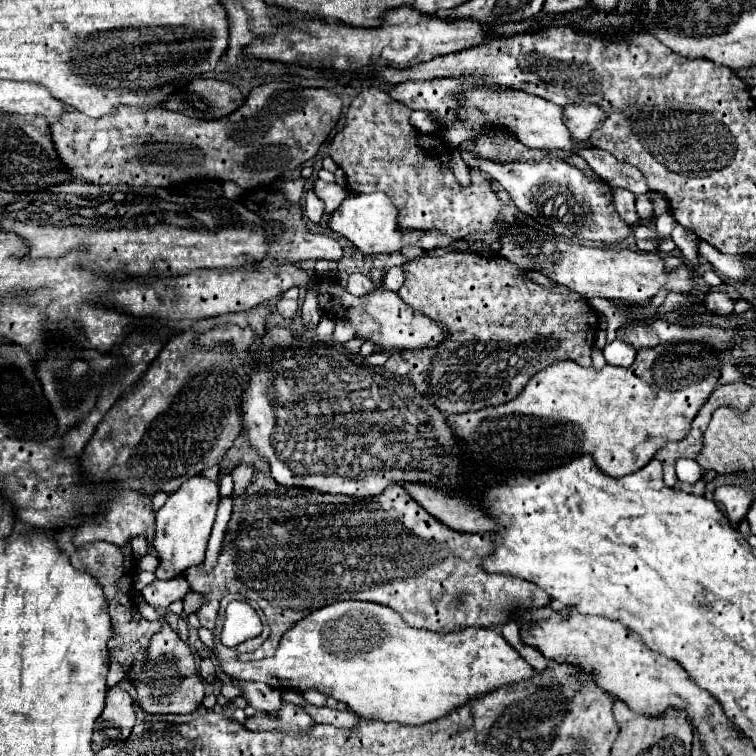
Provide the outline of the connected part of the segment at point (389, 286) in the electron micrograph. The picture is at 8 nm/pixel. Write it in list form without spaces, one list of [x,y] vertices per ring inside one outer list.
[[[400,266],[390,268],[390,270],[388,270],[388,274],[384,276],[384,286],[386,286],[386,290],[398,292],[398,290],[400,290],[400,286],[402,286],[402,282],[404,282],[404,278],[402,278],[402,276],[404,276],[404,274],[402,274],[402,268],[400,268]]]

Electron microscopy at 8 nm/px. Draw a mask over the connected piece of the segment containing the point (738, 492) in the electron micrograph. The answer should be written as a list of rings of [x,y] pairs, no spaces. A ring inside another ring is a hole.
[[[720,486],[714,490],[712,498],[720,506],[724,506],[724,512],[732,524],[738,524],[752,504],[752,492],[742,490],[738,486]]]

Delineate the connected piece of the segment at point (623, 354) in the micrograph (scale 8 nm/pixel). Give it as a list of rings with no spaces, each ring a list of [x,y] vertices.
[[[614,340],[604,348],[604,358],[612,366],[630,366],[636,358],[636,348],[622,340]]]

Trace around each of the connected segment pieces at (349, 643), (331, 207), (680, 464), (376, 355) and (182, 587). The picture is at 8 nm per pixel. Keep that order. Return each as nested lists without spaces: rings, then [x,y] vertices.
[[[239,593],[226,594],[220,602],[220,611],[216,619],[214,639],[216,640],[216,660],[220,662],[222,672],[232,678],[246,682],[264,682],[278,690],[318,690],[328,694],[354,710],[358,716],[380,722],[398,722],[404,726],[420,726],[428,722],[436,722],[456,708],[462,708],[466,702],[484,696],[492,690],[502,688],[504,684],[516,684],[520,680],[528,680],[534,674],[534,668],[502,638],[502,634],[494,628],[462,628],[454,634],[440,634],[432,630],[418,630],[408,626],[398,612],[388,606],[374,602],[334,602],[324,606],[304,620],[300,620],[294,628],[290,628],[284,636],[276,654],[264,660],[238,662],[237,650],[222,646],[220,634],[223,626],[222,614],[227,603],[239,600]]]
[[[320,178],[314,182],[314,192],[316,192],[316,196],[318,196],[320,200],[324,200],[328,214],[334,212],[334,210],[340,206],[340,202],[348,196],[346,188],[338,186],[338,184],[324,182],[324,180],[320,180]]]
[[[680,458],[680,460],[676,462],[676,474],[678,474],[678,480],[694,484],[694,482],[698,482],[698,480],[704,478],[706,470],[704,470],[698,462],[694,462],[694,460]]]
[[[375,351],[371,355],[365,357],[361,363],[371,367],[383,366],[388,360],[389,356],[390,355],[385,351]]]
[[[176,576],[170,580],[156,580],[152,584],[152,588],[142,590],[142,596],[154,608],[168,608],[172,602],[182,600],[190,590],[192,588],[190,588],[186,576]]]

